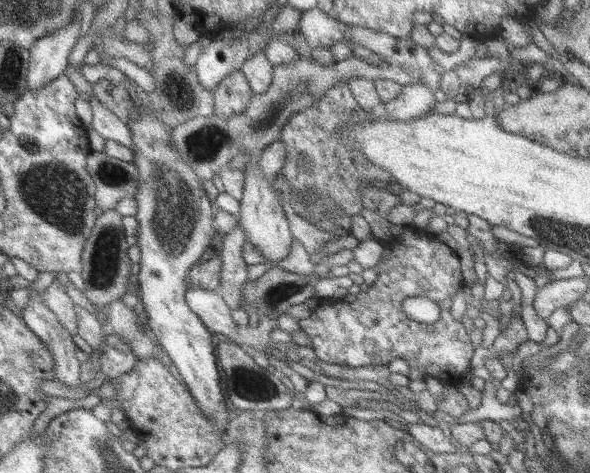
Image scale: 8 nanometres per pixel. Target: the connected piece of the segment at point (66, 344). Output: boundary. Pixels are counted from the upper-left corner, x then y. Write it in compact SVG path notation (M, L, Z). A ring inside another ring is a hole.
M30 288L30 301L22 310L26 327L42 339L54 357L54 380L67 387L81 385L80 361L76 357L76 344L61 327L54 312L42 303L40 293Z

